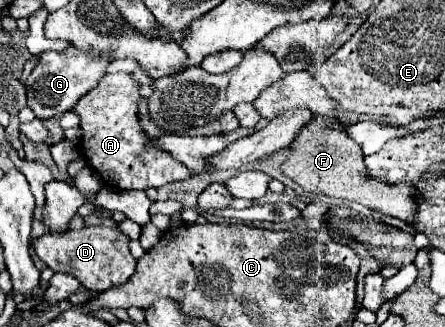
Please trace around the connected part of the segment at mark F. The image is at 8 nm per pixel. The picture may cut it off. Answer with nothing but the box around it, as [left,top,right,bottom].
[281,115,415,221]

